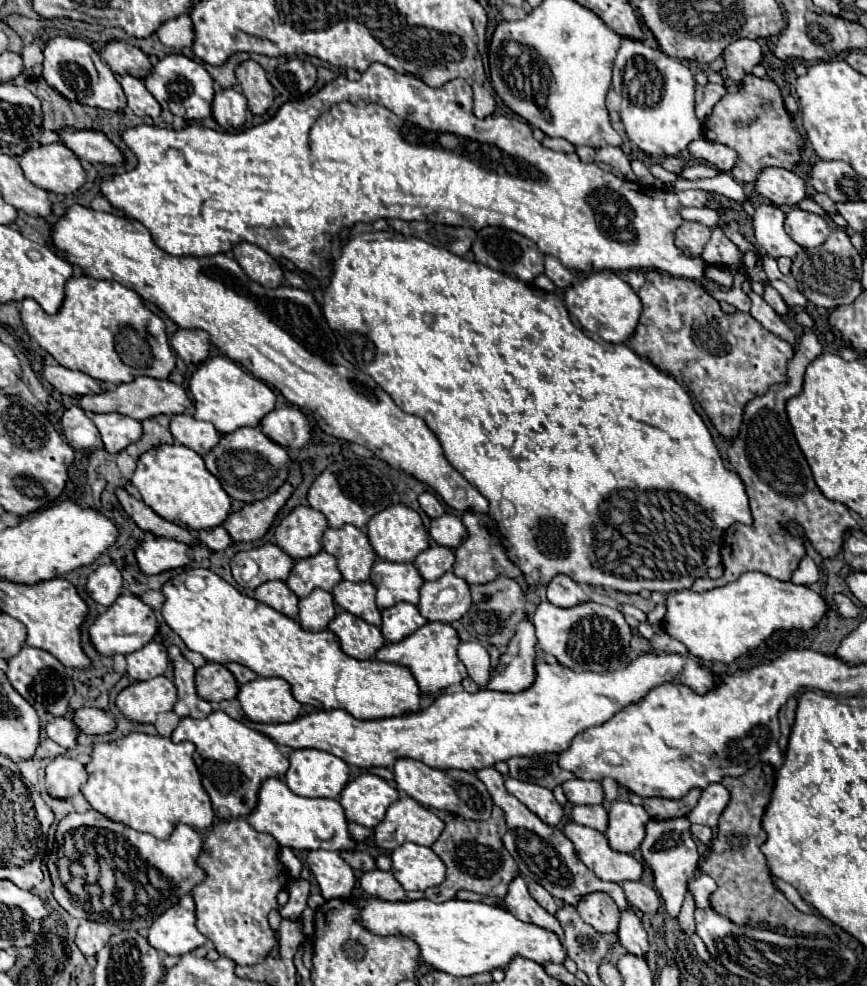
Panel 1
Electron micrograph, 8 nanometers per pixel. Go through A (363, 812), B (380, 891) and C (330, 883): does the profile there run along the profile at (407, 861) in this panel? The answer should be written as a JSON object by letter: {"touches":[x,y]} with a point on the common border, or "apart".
{"A":"apart","B":{"touches":[402,886]},"C":"apart"}

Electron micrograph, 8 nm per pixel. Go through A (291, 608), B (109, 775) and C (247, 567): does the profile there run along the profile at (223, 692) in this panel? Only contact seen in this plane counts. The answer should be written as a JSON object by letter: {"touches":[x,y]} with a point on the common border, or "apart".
{"A":"apart","B":"apart","C":"apart"}

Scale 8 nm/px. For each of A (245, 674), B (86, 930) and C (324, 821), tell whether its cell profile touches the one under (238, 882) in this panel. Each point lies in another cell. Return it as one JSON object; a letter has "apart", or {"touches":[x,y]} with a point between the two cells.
{"A":"apart","B":"apart","C":{"touches":[263,831]}}

